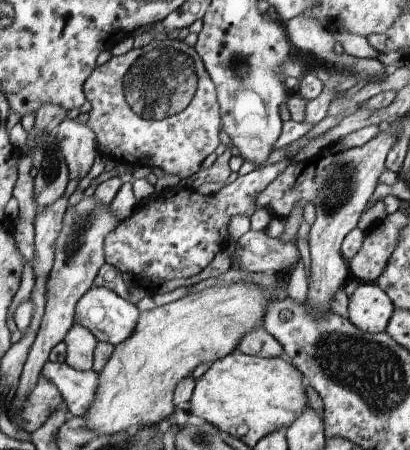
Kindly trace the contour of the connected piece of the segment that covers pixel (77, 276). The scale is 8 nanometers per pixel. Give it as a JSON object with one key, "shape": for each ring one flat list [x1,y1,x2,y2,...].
{"shape":[[93,196,83,198,75,207,69,208,63,216,63,227,55,242,55,261,49,272,45,292,45,313,36,338,23,364,16,398,21,399,37,383,42,367,48,361,52,348,65,339,68,329,75,322,75,308,84,294,93,287,94,277,106,262,103,244,106,235,116,229,119,223,111,216,108,207,103,207]]}

